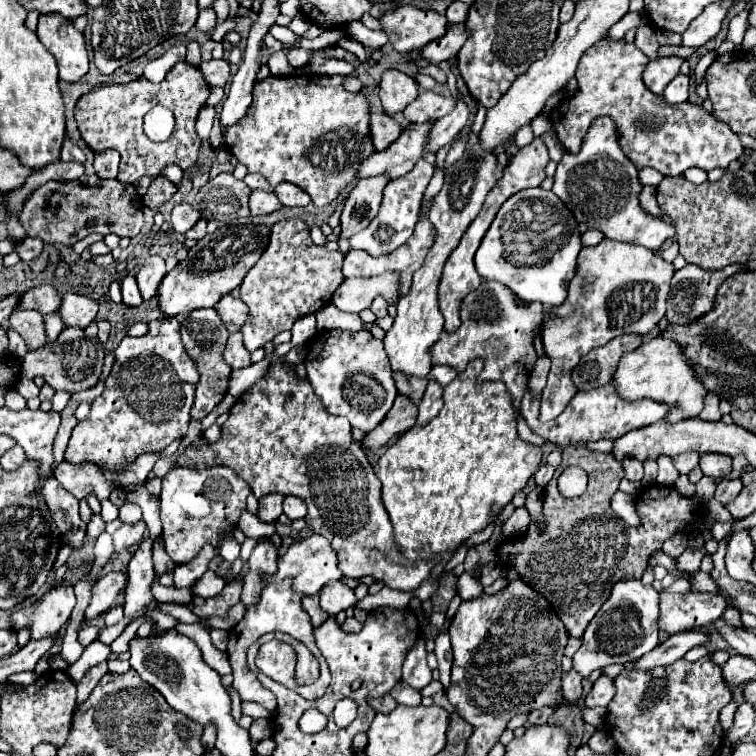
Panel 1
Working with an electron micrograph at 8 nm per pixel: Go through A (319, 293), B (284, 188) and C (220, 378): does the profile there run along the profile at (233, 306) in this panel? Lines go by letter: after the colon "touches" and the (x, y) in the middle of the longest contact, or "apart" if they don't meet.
A: touches (247, 313)
B: apart
C: touches (221, 320)

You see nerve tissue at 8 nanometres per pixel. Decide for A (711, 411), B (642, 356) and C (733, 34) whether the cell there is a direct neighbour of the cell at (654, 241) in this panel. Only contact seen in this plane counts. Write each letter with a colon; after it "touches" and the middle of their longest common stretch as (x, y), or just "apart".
A: apart
B: apart
C: apart

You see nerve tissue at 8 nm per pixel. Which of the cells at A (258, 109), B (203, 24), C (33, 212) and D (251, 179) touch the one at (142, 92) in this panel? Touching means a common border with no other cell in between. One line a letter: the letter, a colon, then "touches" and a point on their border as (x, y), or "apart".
A: apart
B: apart
C: touches (124, 182)
D: apart

